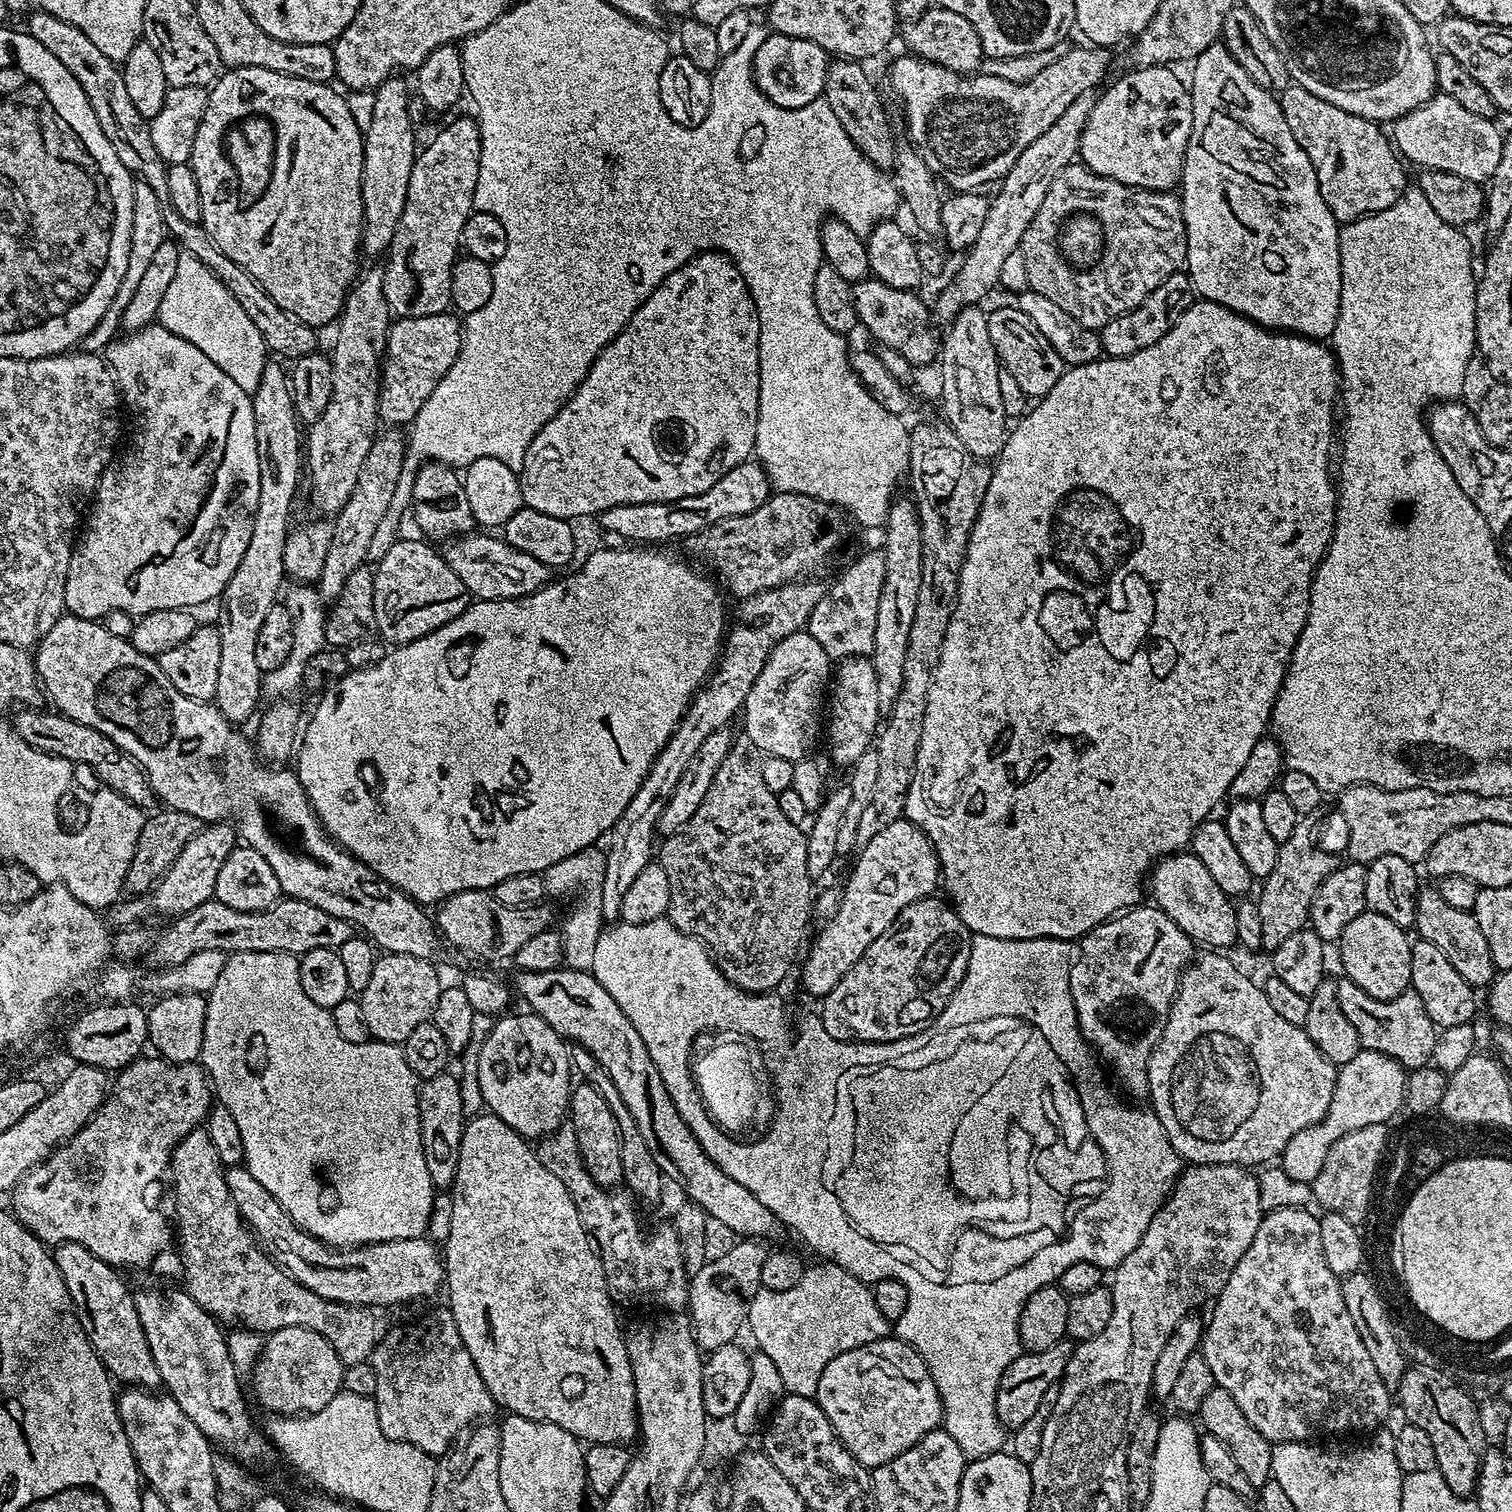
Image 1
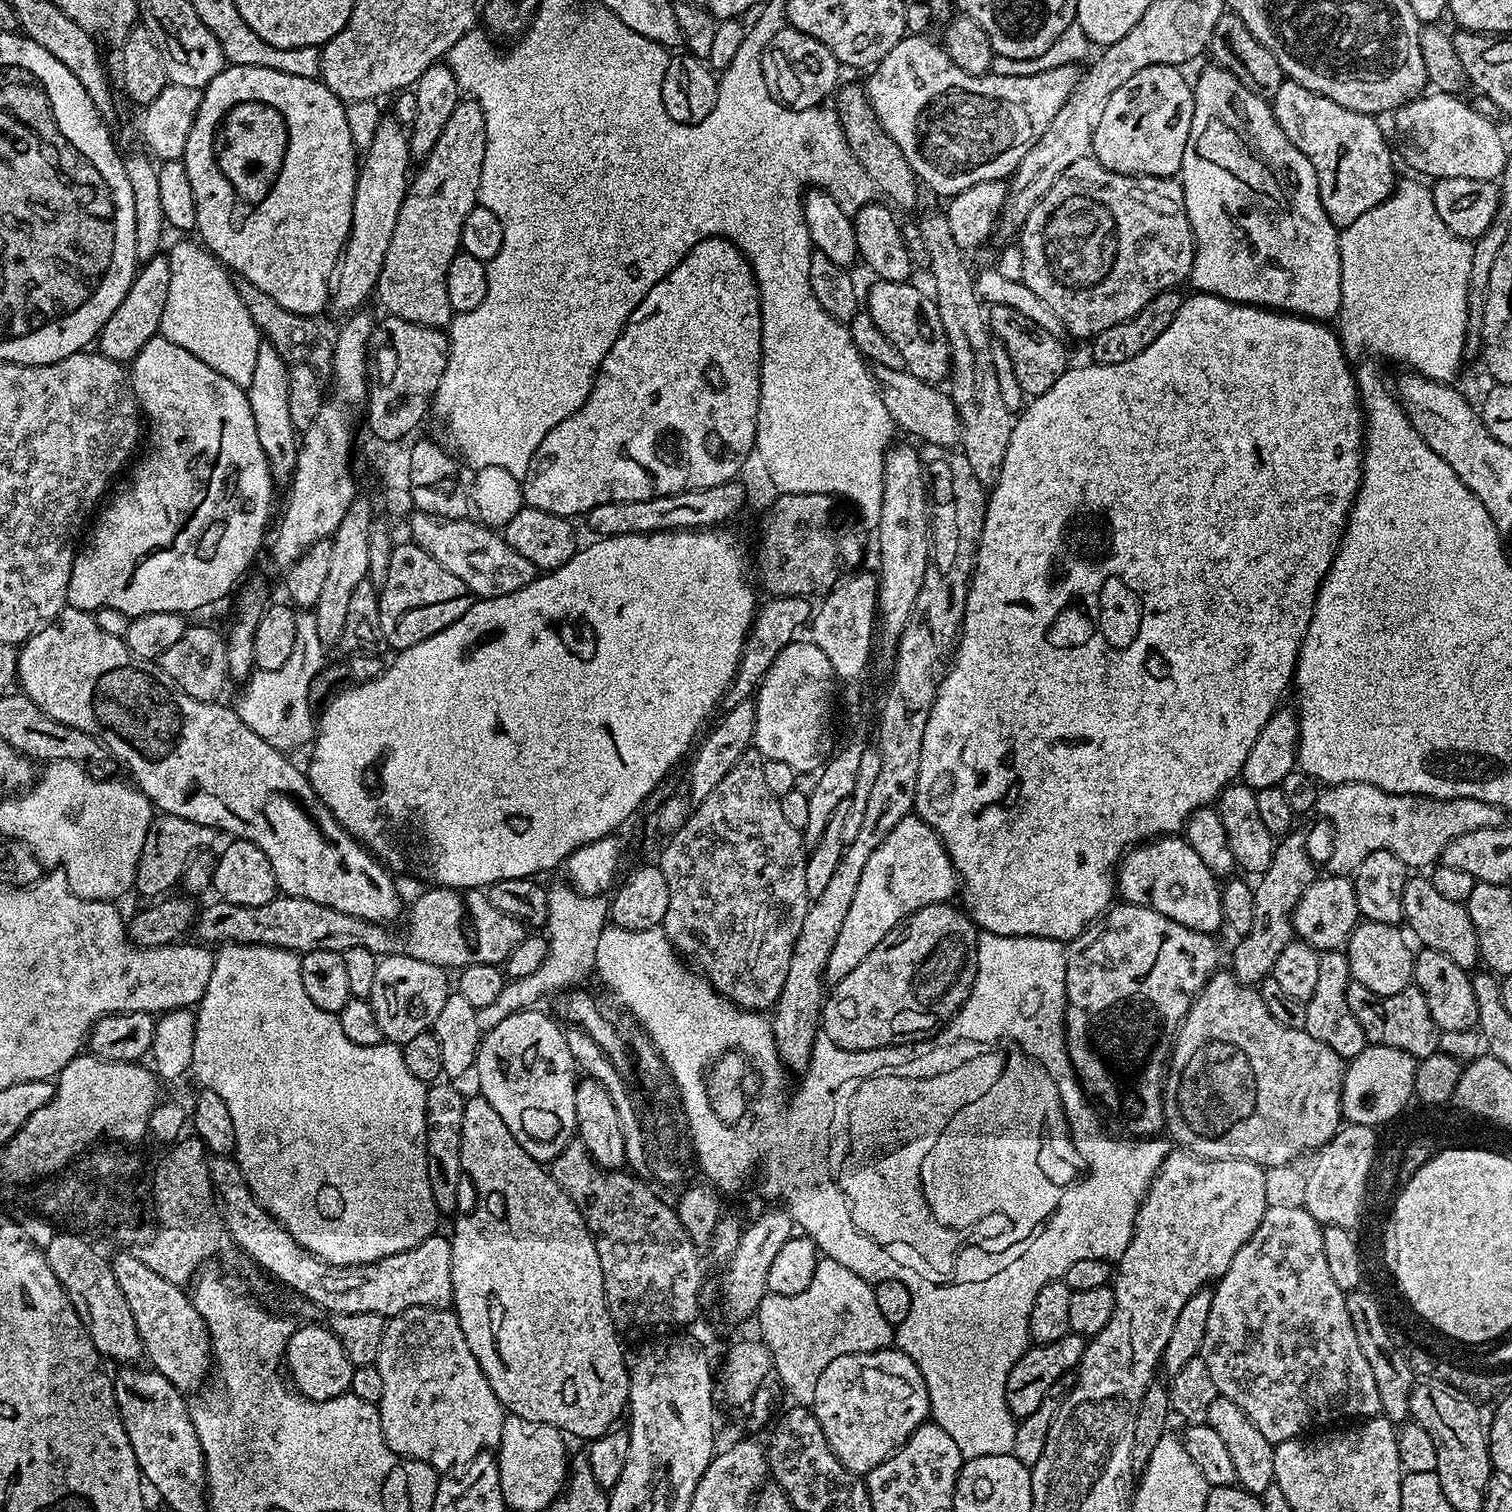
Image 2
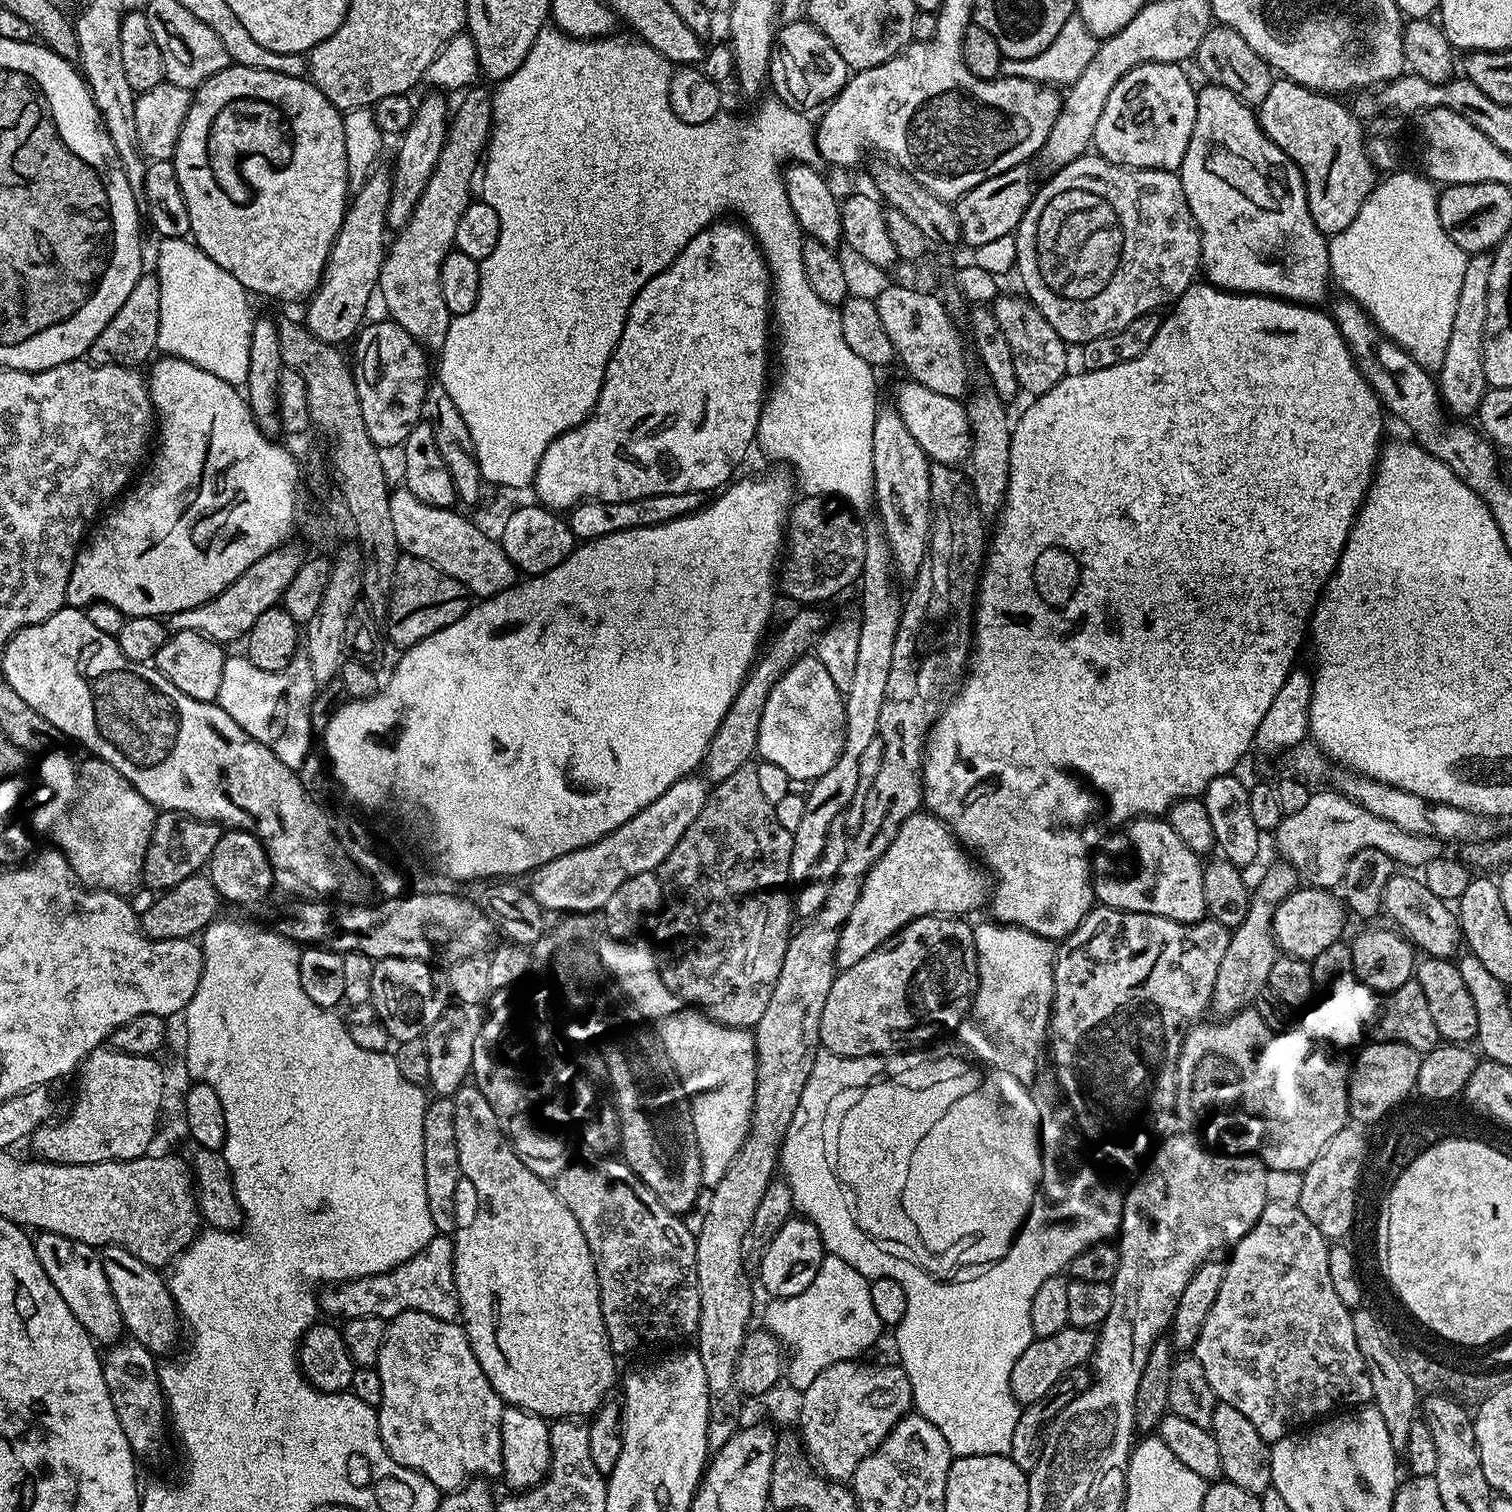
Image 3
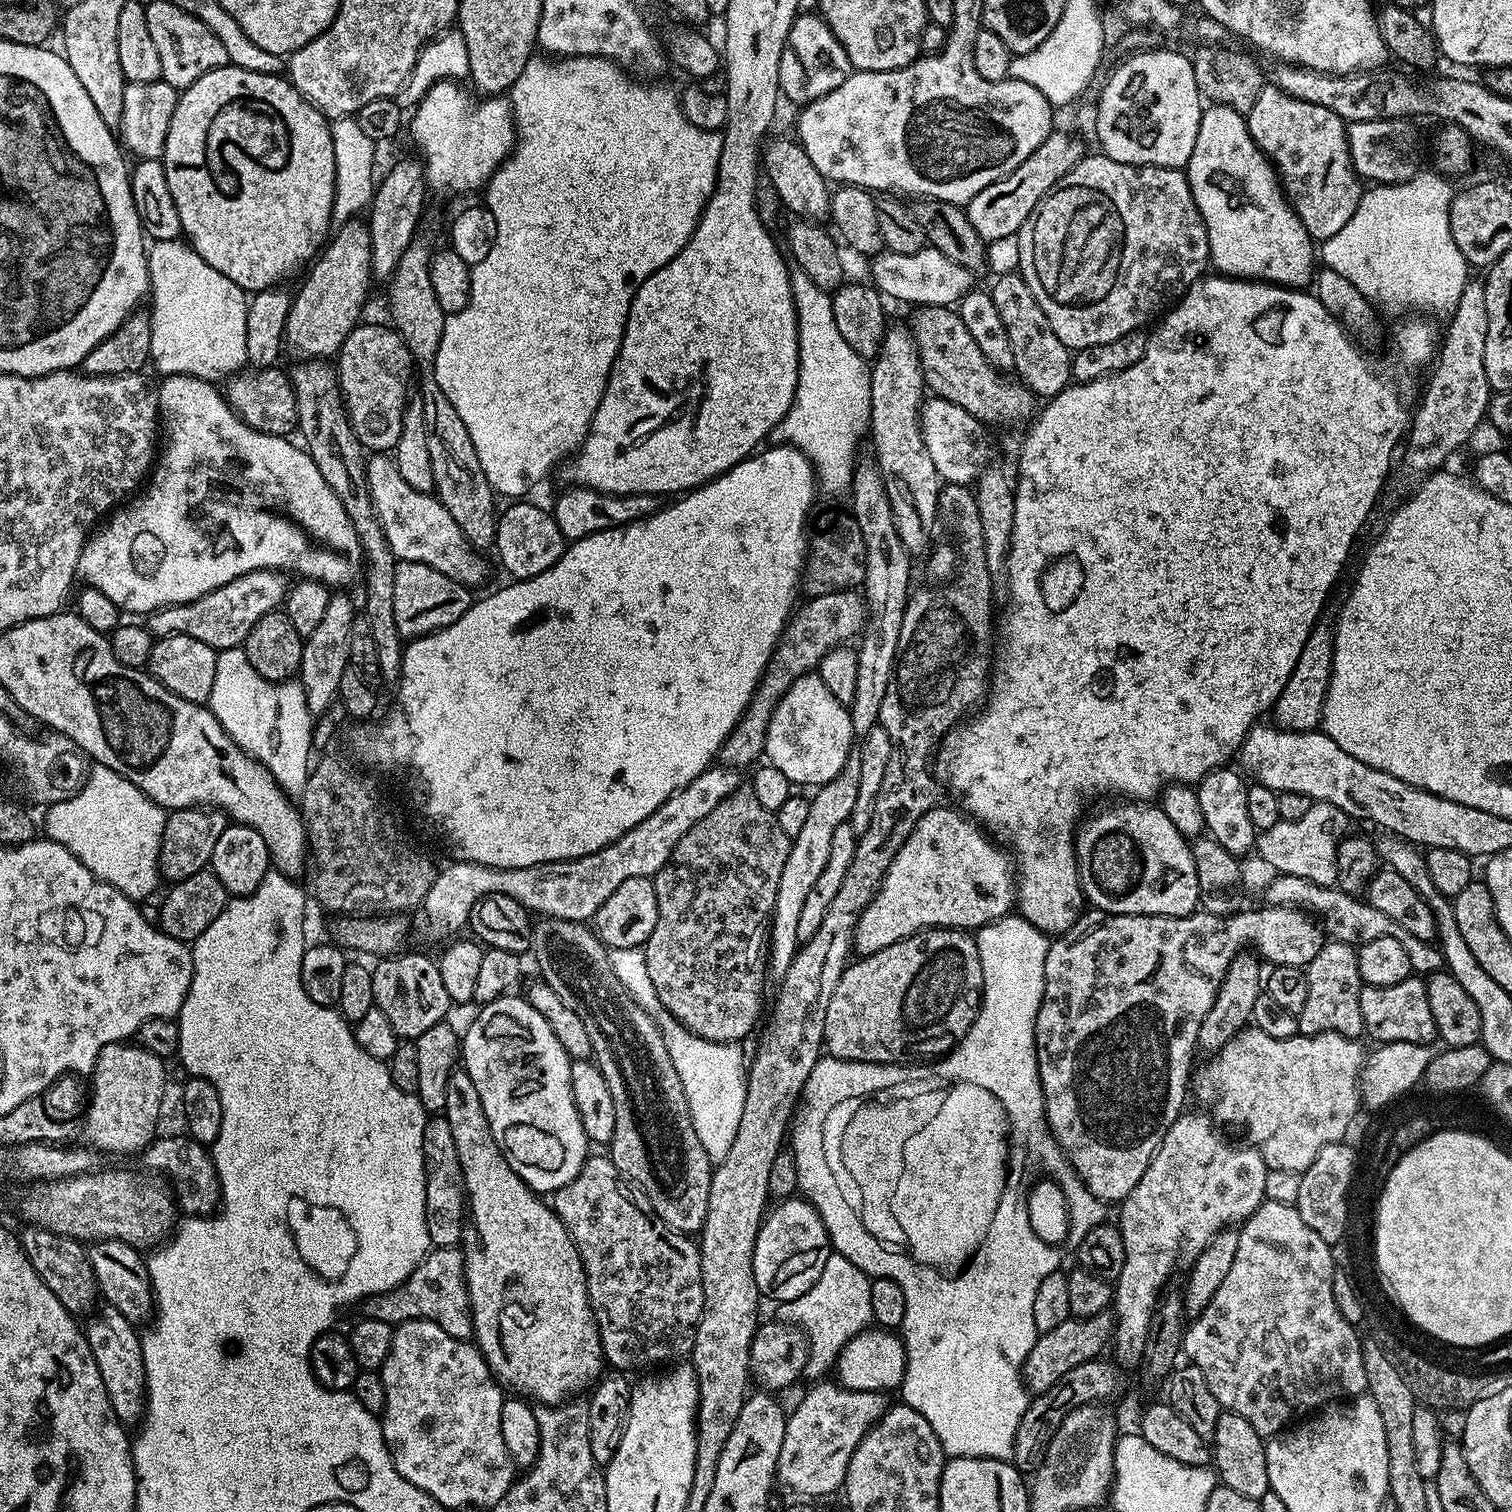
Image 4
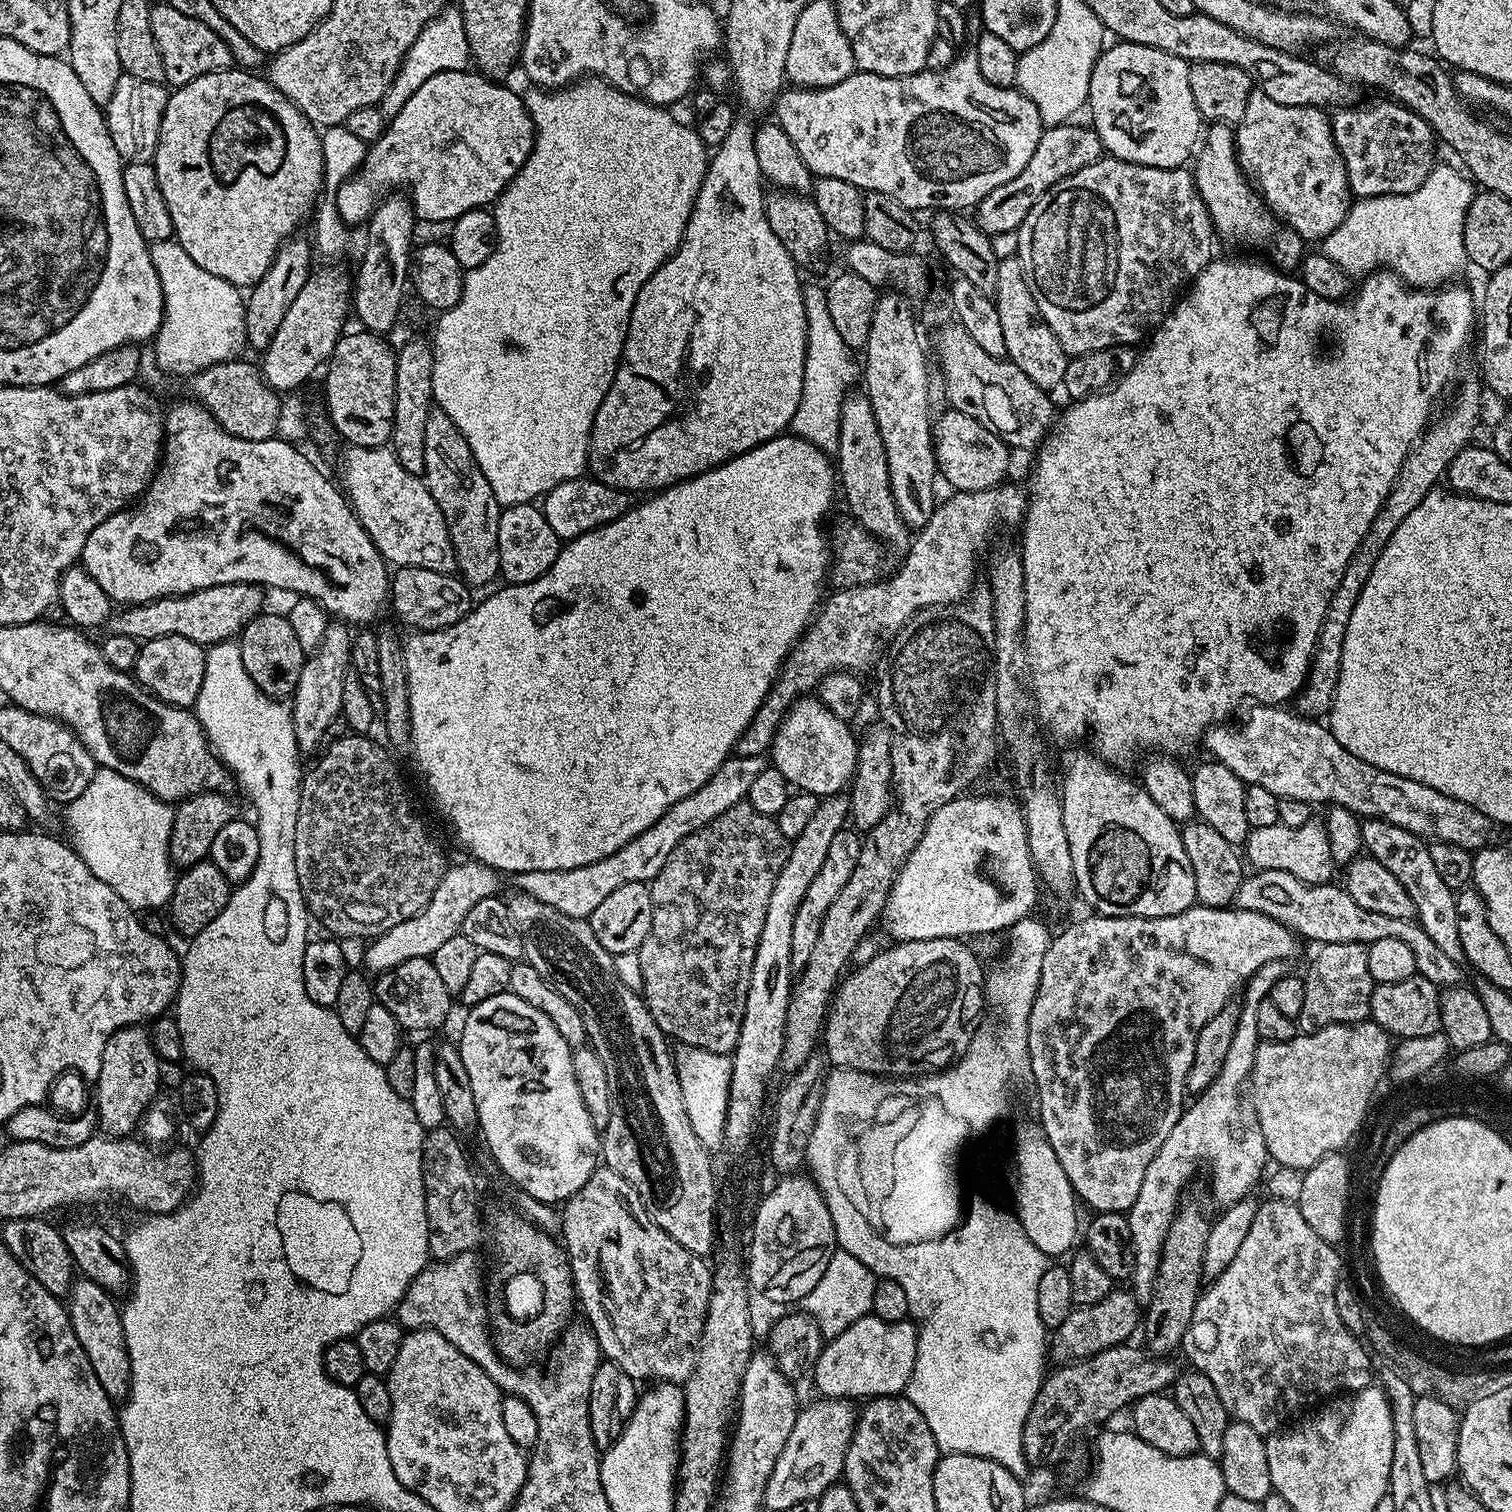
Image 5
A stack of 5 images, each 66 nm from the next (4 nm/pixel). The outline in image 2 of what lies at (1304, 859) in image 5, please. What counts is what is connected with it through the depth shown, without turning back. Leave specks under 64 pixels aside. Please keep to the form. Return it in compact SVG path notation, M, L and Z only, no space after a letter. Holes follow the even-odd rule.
M1333 784L1325 787L1316 800L1315 811L1321 812L1332 823L1332 853L1328 856L1327 871L1332 874L1351 873L1374 850L1386 850L1394 854L1409 869L1424 870L1439 861L1446 842L1470 830L1503 828L1506 823L1505 809L1488 802L1478 802L1476 798L1454 798L1434 800L1430 796L1400 796L1396 792L1383 792L1372 784Z

